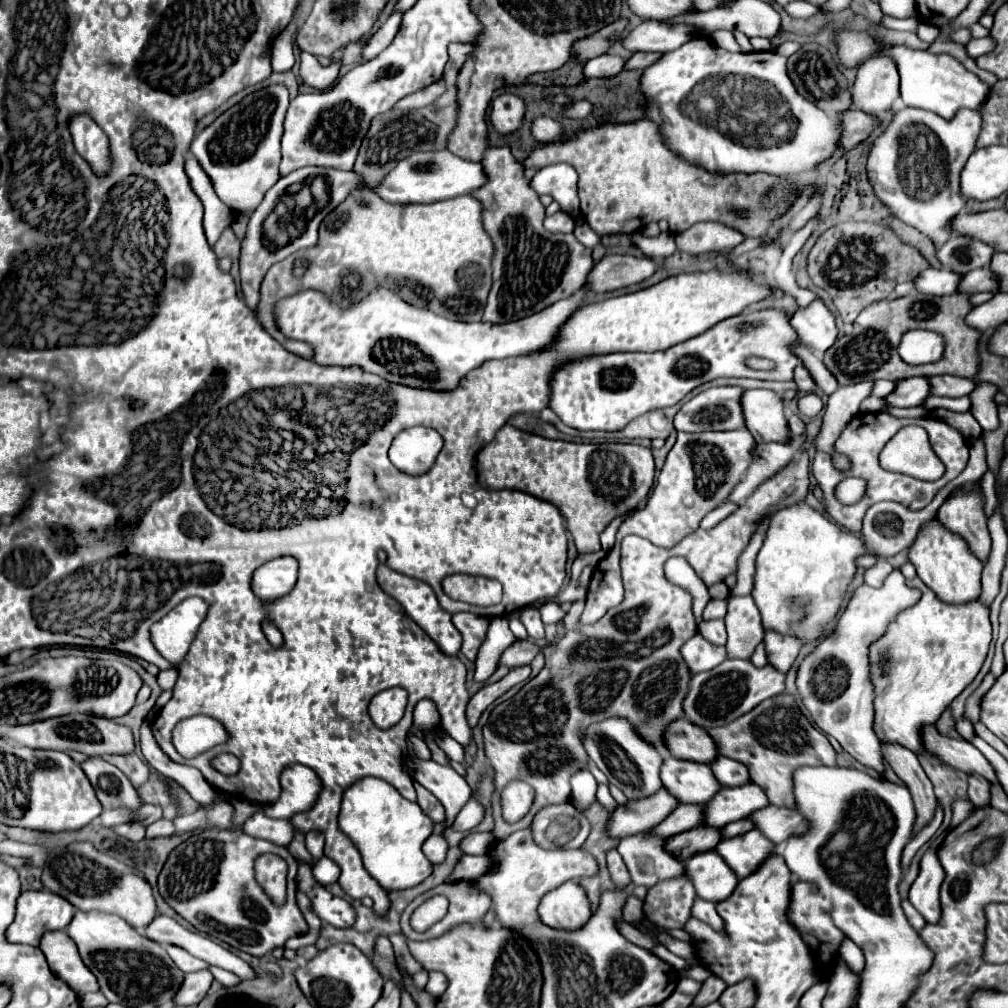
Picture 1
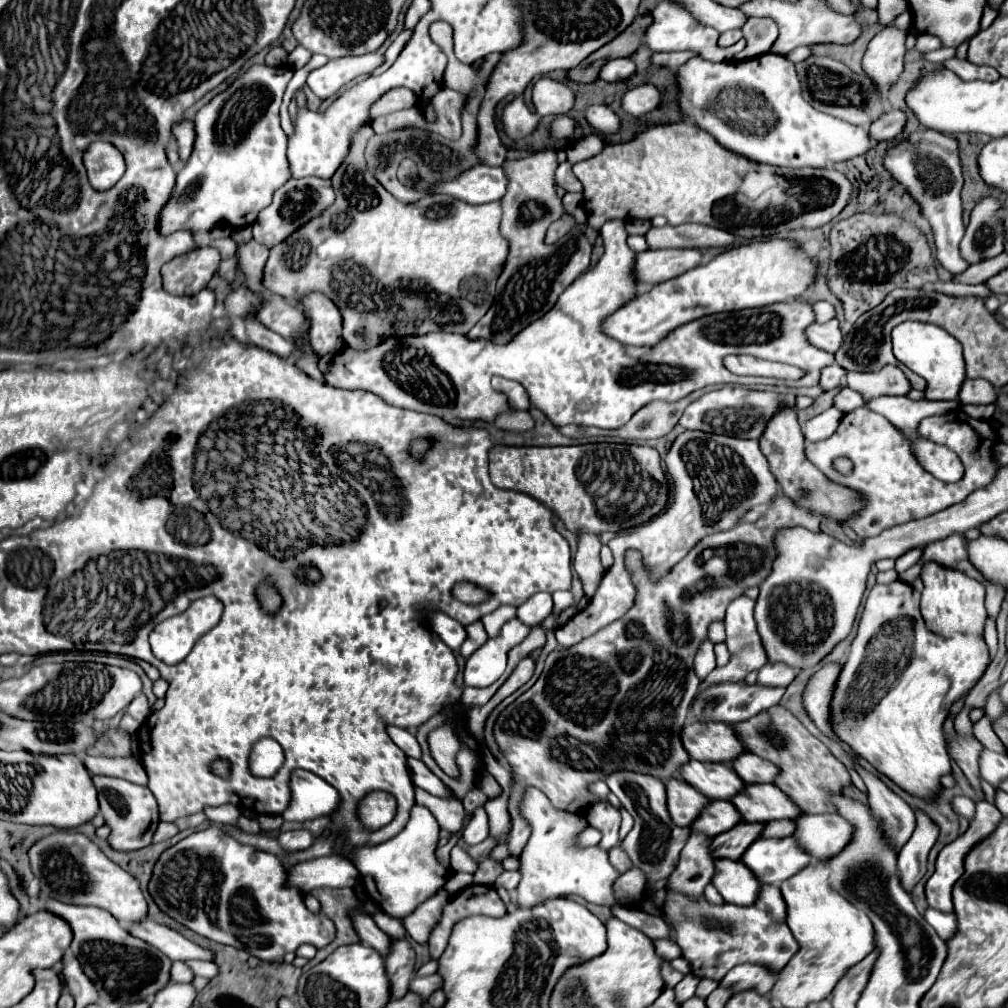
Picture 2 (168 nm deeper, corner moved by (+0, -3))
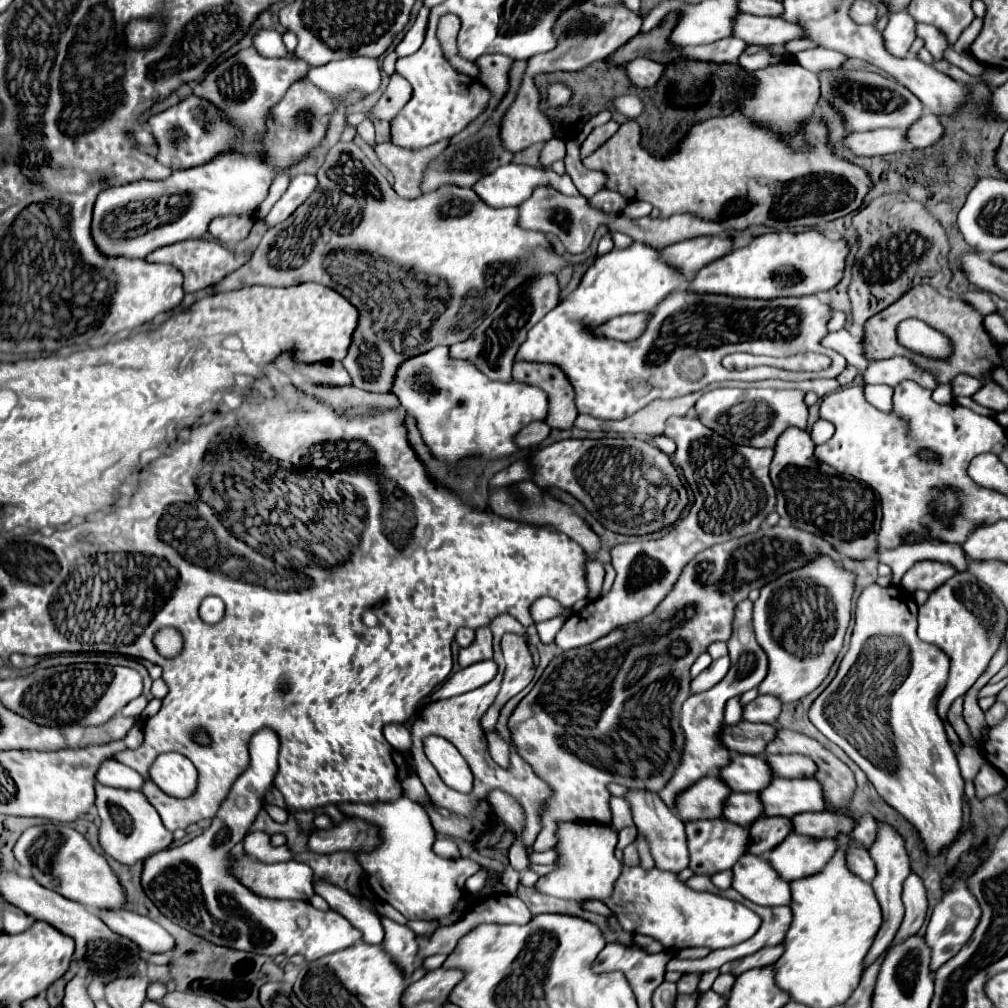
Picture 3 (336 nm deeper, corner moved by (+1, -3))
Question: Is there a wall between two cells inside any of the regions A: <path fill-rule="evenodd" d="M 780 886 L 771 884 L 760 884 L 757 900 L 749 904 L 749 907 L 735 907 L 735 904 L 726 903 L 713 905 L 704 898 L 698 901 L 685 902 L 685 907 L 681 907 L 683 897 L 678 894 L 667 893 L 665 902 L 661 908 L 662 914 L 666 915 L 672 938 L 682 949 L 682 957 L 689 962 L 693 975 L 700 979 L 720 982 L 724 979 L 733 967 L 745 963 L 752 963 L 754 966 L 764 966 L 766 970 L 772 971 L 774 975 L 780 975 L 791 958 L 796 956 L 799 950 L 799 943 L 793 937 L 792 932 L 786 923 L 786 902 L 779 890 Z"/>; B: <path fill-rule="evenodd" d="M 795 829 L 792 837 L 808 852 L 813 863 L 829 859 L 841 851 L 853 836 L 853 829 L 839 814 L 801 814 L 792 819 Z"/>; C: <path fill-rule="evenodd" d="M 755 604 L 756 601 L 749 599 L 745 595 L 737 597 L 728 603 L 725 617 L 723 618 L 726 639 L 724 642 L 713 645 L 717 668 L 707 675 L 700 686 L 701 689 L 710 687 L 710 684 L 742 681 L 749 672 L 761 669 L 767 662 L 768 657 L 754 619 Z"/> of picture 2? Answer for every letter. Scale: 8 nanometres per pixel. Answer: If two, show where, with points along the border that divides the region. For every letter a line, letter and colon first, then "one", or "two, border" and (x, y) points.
A: one
B: one
C: two, border (724, 641), (729, 653), (728, 661), (717, 666)

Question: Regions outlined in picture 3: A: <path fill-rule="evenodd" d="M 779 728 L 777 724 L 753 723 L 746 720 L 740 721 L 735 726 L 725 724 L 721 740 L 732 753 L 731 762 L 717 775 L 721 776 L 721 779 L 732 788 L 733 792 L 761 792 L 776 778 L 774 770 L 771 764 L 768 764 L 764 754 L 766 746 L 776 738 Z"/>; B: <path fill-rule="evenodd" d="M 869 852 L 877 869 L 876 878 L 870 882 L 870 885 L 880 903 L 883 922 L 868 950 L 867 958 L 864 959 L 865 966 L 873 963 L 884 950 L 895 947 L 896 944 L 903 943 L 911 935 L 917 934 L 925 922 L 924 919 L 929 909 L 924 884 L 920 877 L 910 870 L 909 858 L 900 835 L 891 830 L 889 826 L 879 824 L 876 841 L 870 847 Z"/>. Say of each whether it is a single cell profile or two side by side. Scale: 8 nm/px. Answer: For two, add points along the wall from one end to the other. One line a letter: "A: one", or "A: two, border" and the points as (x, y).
A: two, border (732, 753), (740, 752), (763, 755)
B: two, border (911, 872), (903, 881), (901, 898), (904, 914), (899, 927), (889, 943), (889, 947)

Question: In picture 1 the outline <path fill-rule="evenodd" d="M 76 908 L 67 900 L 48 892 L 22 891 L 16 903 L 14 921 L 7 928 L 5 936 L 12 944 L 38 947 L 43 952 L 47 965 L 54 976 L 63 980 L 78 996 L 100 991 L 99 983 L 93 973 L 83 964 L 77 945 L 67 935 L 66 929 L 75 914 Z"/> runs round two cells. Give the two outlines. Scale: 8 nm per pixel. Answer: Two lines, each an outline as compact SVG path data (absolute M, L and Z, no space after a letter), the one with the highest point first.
M22 891L16 903L16 915L14 921L7 928L5 936L12 944L23 944L38 947L44 934L50 931L66 931L71 919L75 914L76 908L67 900L48 892L41 891Z
M66 931L47 932L42 936L38 948L54 976L63 980L78 996L100 991L94 974L83 964L77 945Z

